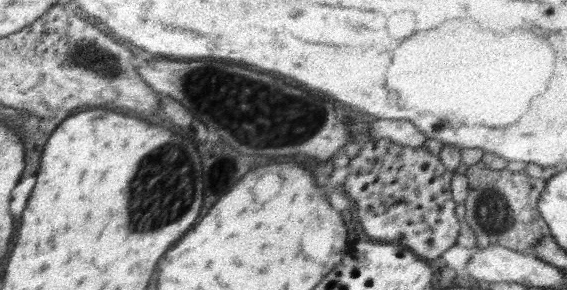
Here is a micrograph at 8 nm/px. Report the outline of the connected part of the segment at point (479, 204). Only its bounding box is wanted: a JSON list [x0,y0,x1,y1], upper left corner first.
[463,160,550,253]

